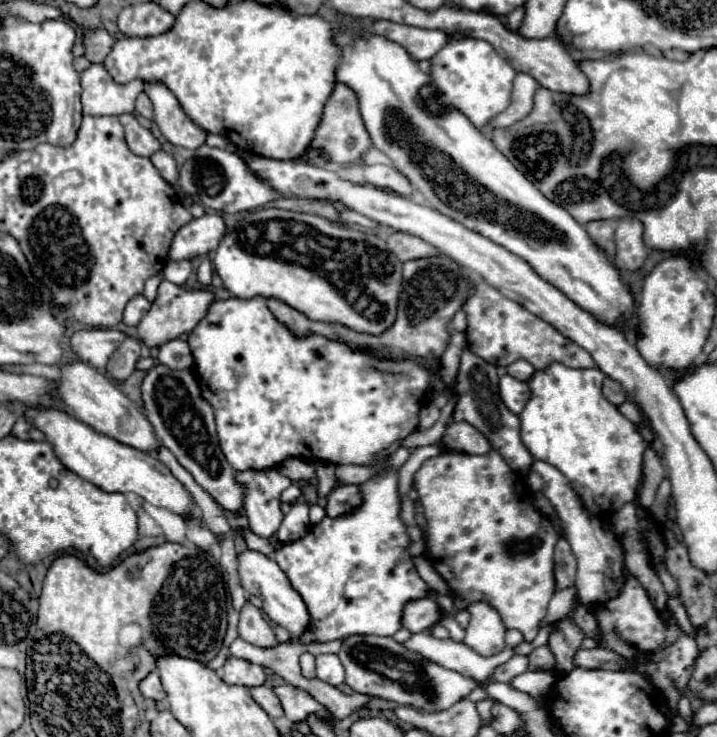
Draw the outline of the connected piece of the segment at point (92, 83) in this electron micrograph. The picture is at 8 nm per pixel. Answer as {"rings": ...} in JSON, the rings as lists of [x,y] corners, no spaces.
{"rings":[[[89,65],[81,73],[81,103],[85,115],[121,115],[132,114],[151,130],[150,122],[140,115],[135,115],[135,99],[143,91],[143,81],[135,79],[127,85],[113,83],[111,75],[103,65]]]}

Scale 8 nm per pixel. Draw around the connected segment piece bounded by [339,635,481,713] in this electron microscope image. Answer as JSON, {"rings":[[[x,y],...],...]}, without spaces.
{"rings":[[[351,635],[345,639],[339,651],[339,659],[345,667],[345,683],[357,693],[369,693],[373,697],[383,697],[397,701],[401,705],[411,705],[425,713],[435,713],[449,709],[457,701],[465,699],[477,683],[457,671],[445,669],[415,651],[405,649],[391,637],[379,635]]]}

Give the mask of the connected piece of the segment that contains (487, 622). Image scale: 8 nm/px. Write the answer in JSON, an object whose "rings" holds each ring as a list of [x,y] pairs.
{"rings":[[[485,601],[469,603],[465,611],[471,615],[471,621],[465,629],[465,639],[463,643],[469,645],[475,653],[489,657],[497,655],[505,649],[505,625],[497,611],[489,607]]]}

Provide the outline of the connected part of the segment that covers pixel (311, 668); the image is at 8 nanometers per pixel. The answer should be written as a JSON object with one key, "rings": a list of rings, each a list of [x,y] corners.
{"rings":[[[303,653],[301,657],[299,657],[299,665],[301,665],[301,673],[303,673],[303,677],[315,677],[315,655],[311,655],[311,653]]]}

